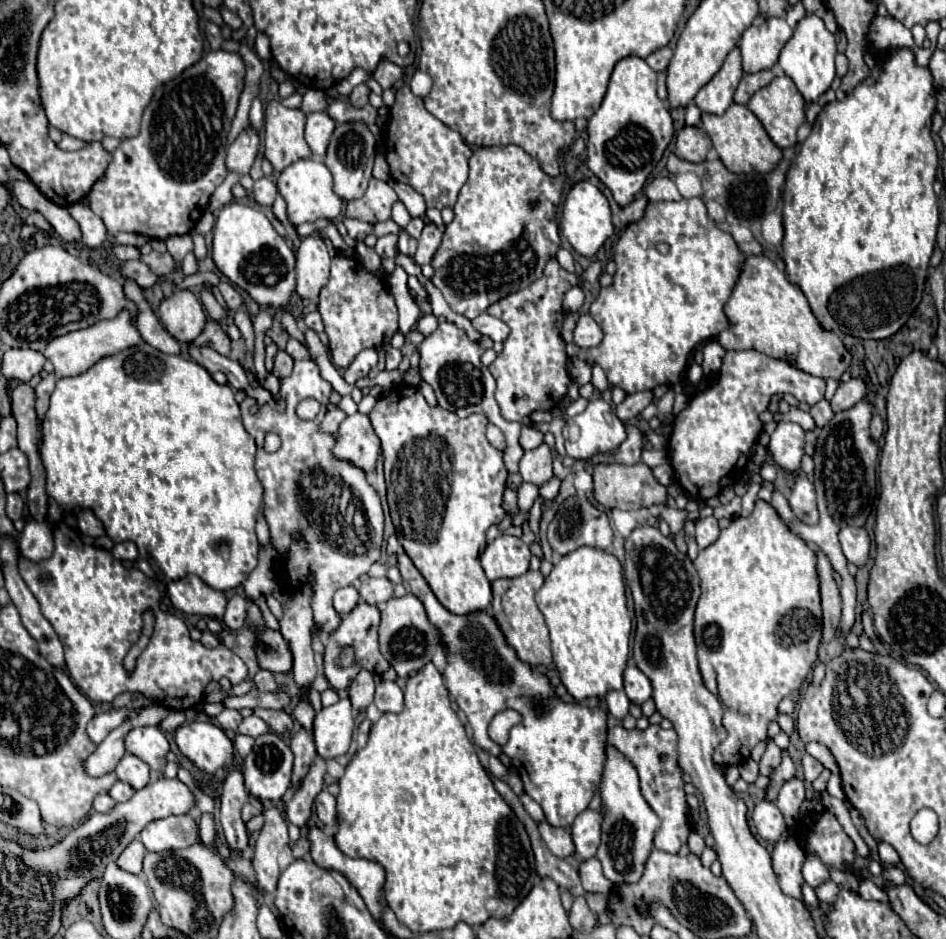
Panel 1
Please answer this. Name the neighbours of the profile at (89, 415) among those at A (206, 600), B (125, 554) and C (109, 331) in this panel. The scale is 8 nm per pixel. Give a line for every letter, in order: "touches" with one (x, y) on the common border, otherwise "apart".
A: touches (201, 580)
B: touches (133, 542)
C: touches (99, 360)

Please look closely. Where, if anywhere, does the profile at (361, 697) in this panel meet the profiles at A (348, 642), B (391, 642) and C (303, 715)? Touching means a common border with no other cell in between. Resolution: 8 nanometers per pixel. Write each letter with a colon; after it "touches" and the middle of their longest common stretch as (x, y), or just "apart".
A: touches (357, 675)
B: apart
C: apart

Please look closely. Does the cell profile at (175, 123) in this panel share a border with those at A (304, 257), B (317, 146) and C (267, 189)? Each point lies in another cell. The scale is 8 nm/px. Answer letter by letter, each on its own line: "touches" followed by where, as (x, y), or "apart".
A: apart
B: apart
C: apart

